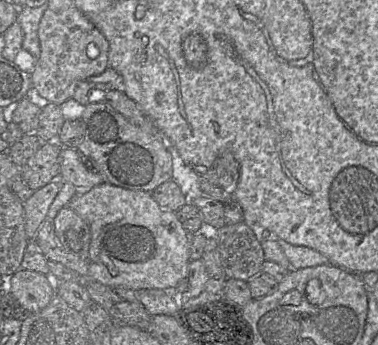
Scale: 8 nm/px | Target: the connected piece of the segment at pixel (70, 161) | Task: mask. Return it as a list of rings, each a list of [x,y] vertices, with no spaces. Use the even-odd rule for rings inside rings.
[[[62,147],[60,165],[60,180],[71,183],[78,190],[89,190],[105,183],[99,173],[92,173],[86,168],[76,149]]]

